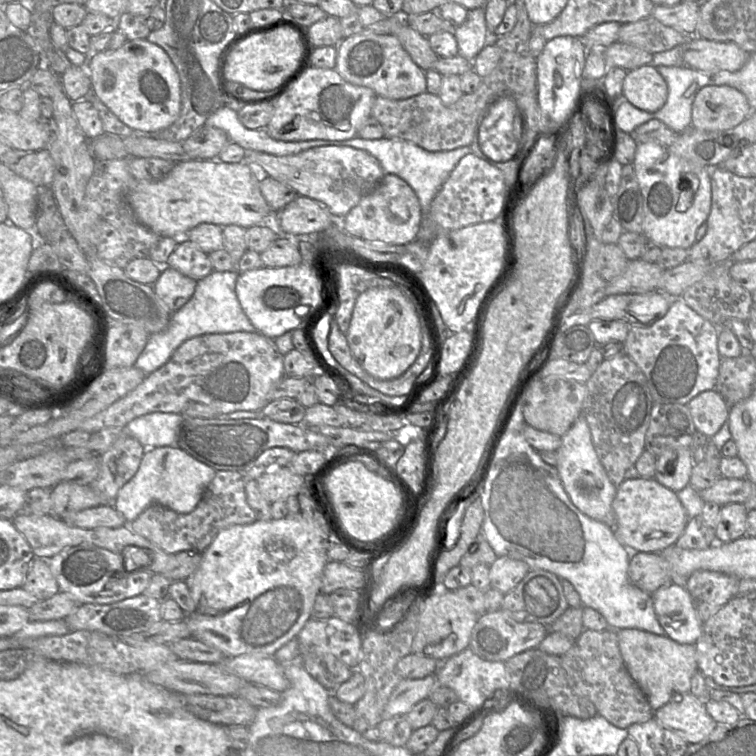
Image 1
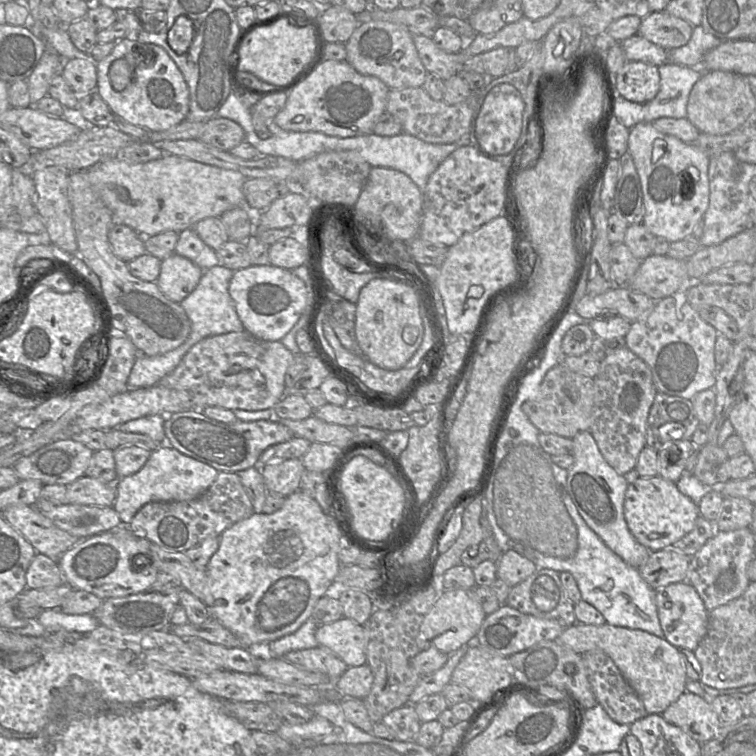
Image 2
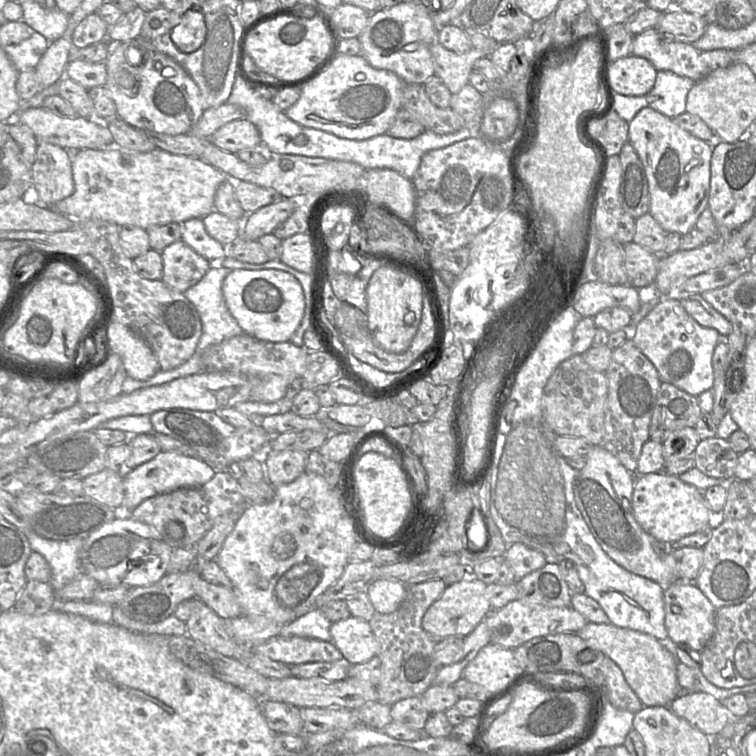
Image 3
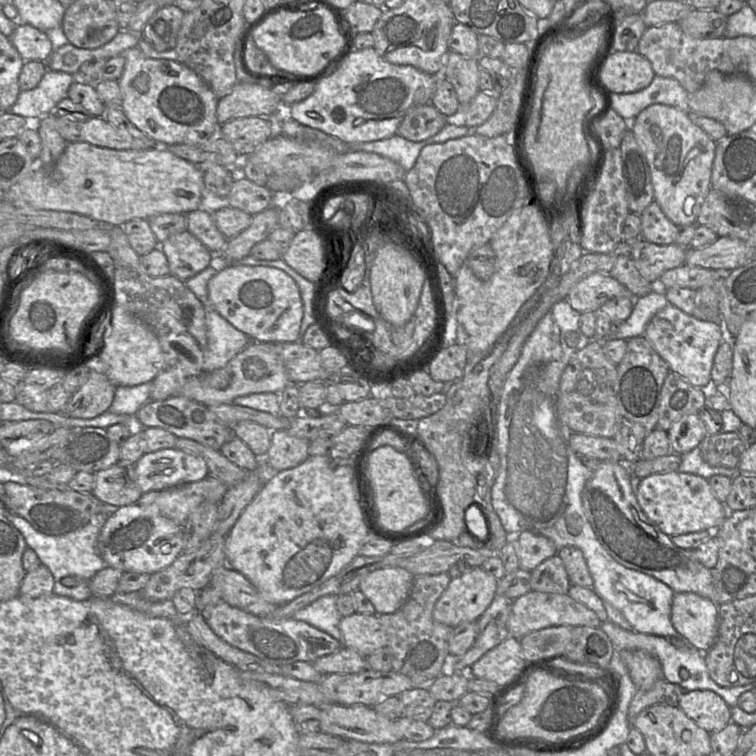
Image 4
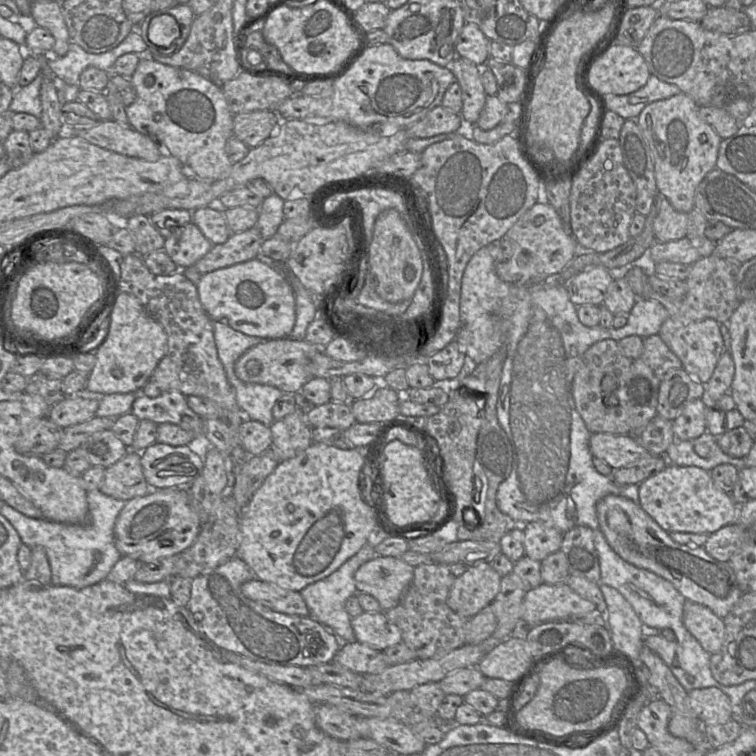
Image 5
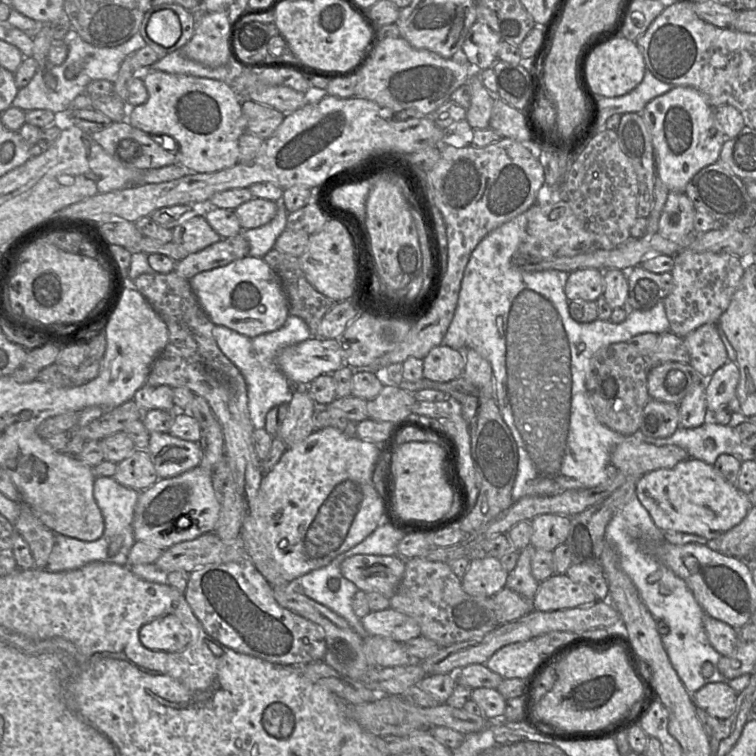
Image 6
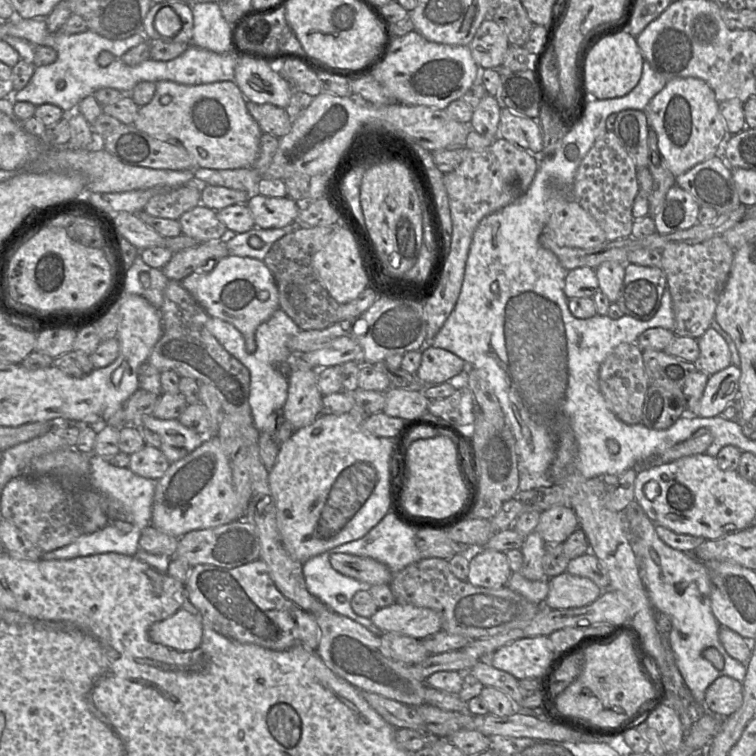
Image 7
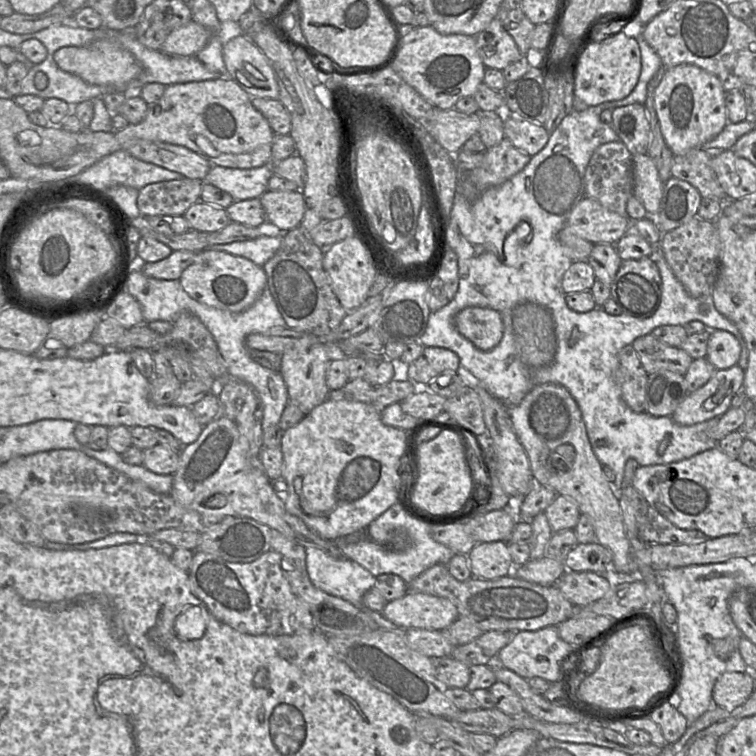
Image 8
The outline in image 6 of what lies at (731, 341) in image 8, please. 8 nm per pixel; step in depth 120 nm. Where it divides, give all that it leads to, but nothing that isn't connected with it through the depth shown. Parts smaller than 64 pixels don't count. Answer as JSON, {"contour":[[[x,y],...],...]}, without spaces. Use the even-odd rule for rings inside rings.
{"contour":[[[715,323],[700,326],[683,341],[690,355],[689,364],[702,378],[711,378],[729,360]]]}

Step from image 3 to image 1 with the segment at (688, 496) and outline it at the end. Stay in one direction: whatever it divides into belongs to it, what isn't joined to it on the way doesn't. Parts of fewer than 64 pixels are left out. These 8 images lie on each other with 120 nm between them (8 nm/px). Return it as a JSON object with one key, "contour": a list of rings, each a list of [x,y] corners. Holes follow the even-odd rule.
{"contour":[[[654,478],[624,480],[617,488],[612,507],[616,518],[614,535],[625,548],[640,552],[659,553],[675,544],[689,520],[677,493]]]}

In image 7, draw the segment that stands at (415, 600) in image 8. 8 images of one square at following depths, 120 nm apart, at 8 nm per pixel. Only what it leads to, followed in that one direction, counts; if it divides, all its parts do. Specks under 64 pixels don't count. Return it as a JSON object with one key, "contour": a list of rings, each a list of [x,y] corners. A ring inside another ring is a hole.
{"contour":[[[398,602],[378,608],[370,620],[384,632],[401,633],[416,639],[434,634],[442,626],[442,616],[439,612]]]}

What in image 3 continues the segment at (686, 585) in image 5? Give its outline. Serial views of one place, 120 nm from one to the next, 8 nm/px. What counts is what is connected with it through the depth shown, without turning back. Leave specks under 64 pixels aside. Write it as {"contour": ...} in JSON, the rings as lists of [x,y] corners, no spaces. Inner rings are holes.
{"contour":[[[595,445],[587,463],[573,484],[576,506],[603,551],[629,572],[648,578],[663,587],[677,581],[676,563],[669,544],[660,543],[645,532],[632,512],[634,482],[621,462],[605,448]]]}

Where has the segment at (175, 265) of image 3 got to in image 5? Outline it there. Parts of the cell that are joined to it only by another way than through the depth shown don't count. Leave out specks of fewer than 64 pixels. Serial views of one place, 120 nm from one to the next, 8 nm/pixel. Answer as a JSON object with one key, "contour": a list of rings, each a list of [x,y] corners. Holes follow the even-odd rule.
{"contour":[[[190,221],[172,231],[165,240],[163,250],[178,269],[183,269],[193,266],[210,251],[212,245],[212,242],[203,235],[197,225]]]}

